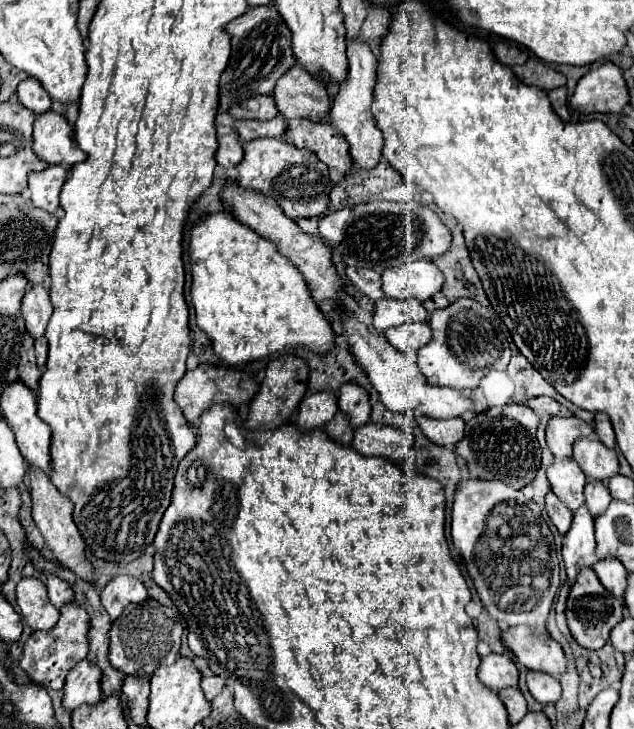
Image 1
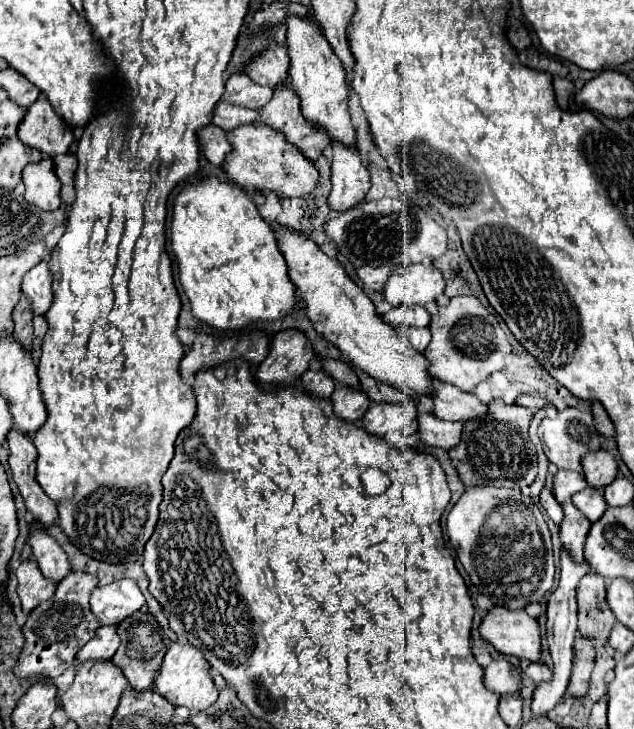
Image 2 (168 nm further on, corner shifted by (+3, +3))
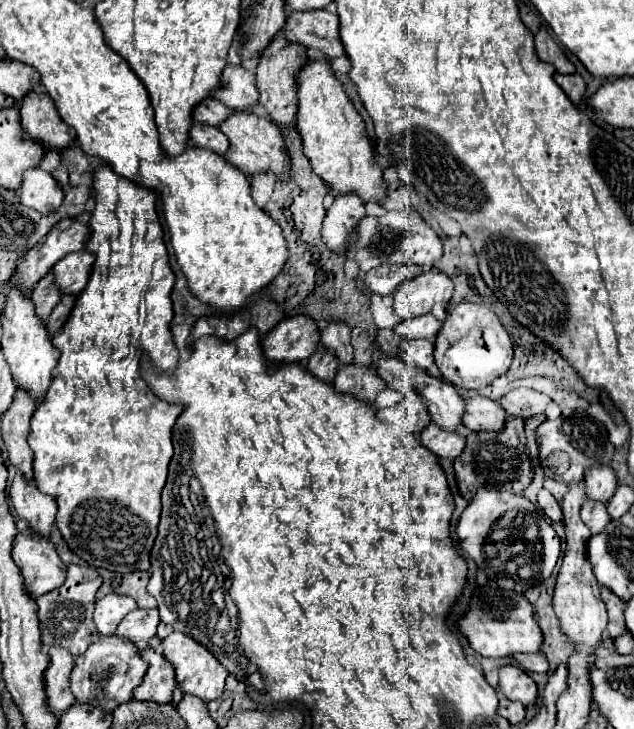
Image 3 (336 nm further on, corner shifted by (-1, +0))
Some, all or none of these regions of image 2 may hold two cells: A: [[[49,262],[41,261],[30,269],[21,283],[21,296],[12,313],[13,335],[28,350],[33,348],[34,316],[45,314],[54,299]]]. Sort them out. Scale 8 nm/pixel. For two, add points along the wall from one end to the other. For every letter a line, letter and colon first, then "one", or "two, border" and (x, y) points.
A: two, border (21, 294), (28, 299), (34, 315)

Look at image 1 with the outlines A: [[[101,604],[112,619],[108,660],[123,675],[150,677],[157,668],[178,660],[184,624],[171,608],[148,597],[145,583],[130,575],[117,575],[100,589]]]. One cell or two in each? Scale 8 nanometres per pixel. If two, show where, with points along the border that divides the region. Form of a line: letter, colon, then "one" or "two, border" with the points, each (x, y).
A: two, border (147, 597), (136, 603), (130, 603), (112, 621)

